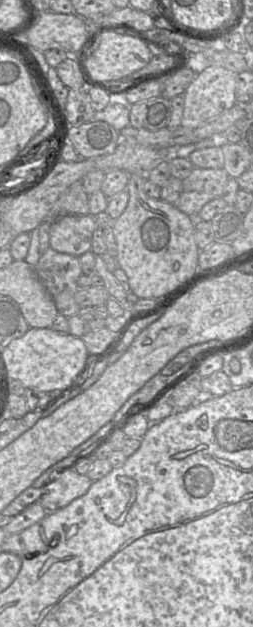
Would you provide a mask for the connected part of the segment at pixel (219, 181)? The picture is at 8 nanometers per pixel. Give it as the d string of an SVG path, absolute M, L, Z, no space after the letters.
M195 167L190 175L182 180L182 193L173 205L184 214L195 219L205 204L221 197L228 179L229 175L223 168L203 169Z

